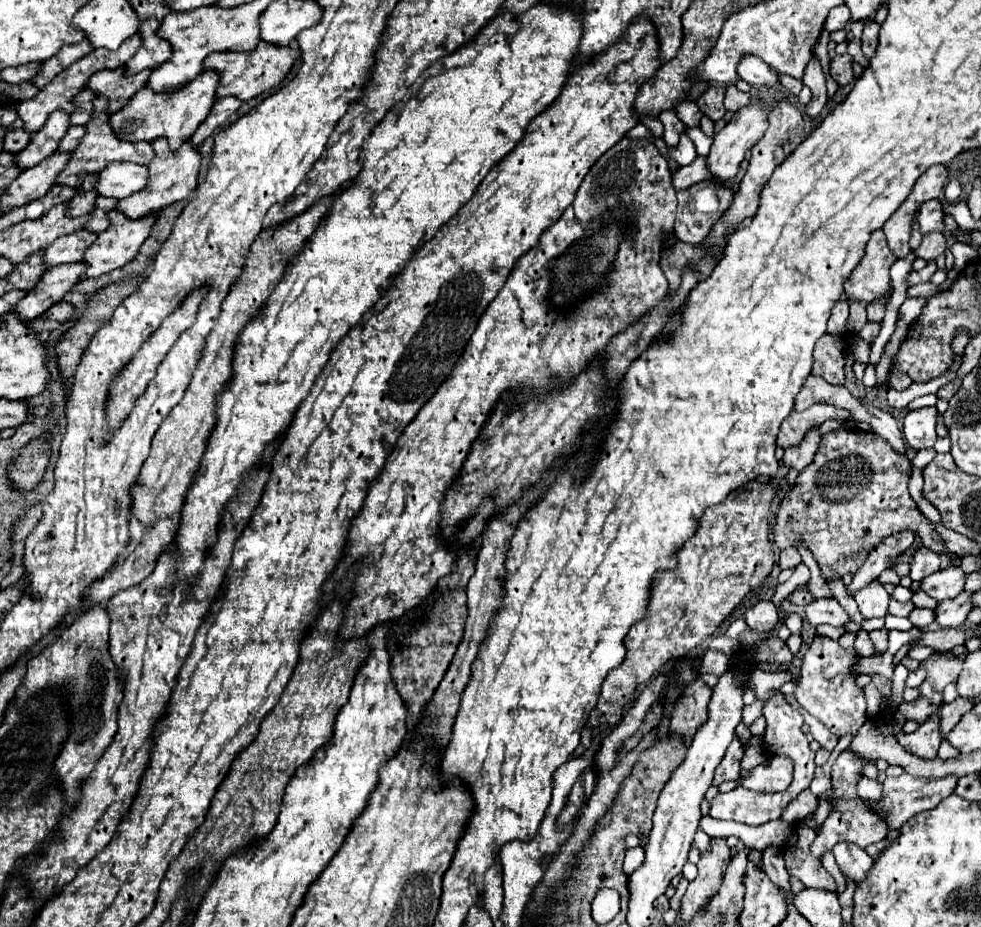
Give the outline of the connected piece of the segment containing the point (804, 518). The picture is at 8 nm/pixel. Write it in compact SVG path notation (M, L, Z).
M854 429L824 435L814 461L798 473L794 487L780 501L774 543L778 549L788 549L794 541L802 539L818 561L824 579L856 573L864 565L870 549L900 529L918 533L922 545L936 553L946 551L942 539L910 497L910 473L910 461L894 453L872 431Z

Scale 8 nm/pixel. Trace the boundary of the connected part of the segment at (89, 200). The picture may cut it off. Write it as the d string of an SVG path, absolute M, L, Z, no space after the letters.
M86 173L82 179L82 185L76 189L76 195L70 201L70 209L68 213L74 217L80 215L88 215L94 207L96 207L96 199L98 195L94 193L94 177L98 177L98 173Z

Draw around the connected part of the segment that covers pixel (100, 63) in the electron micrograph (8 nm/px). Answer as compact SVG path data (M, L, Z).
M138 33L134 37L130 37L128 41L124 41L120 45L120 49L116 51L106 51L106 49L94 49L92 53L88 53L86 57L82 57L80 61L76 61L74 65L70 65L68 69L64 69L62 73L58 73L40 93L38 97L32 97L28 101L22 101L22 105L18 105L18 115L24 121L24 129L30 133L36 133L38 129L42 129L42 125L46 123L48 115L56 109L62 109L66 113L74 113L76 105L74 105L74 97L82 91L82 87L86 87L86 81L90 81L90 77L102 69L116 69L126 65L126 61L130 61L130 57L134 57L134 53L138 51L138 45L142 45L142 41L138 41Z

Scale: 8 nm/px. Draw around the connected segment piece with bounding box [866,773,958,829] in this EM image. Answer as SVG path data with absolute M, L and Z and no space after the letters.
M904 773L900 777L886 777L882 799L866 801L866 805L870 805L870 809L874 809L880 817L882 817L882 813L886 813L886 817L882 817L882 819L886 821L888 829L900 829L910 817L914 817L922 811L934 809L942 799L952 795L956 781L958 781L958 777L954 777L954 775L948 775L944 779L920 779L920 777L912 777L908 773Z

